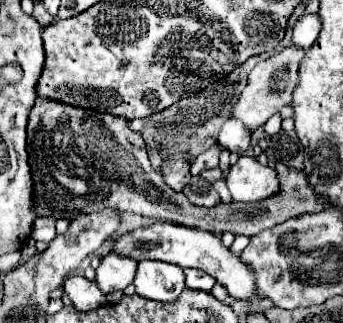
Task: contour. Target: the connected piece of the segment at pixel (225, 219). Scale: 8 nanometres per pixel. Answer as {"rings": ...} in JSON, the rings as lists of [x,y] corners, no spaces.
{"rings":[[[37,99],[35,107],[29,113],[27,133],[33,131],[33,145],[29,147],[29,163],[33,169],[35,181],[35,207],[39,215],[65,217],[75,219],[79,213],[93,213],[105,207],[117,207],[121,211],[133,211],[145,217],[155,217],[171,223],[179,223],[191,229],[211,231],[215,235],[231,231],[233,235],[257,235],[263,229],[279,225],[291,217],[301,213],[317,213],[327,207],[325,201],[319,201],[311,185],[307,183],[307,175],[303,171],[289,169],[277,163],[277,175],[281,179],[279,195],[271,195],[271,199],[263,199],[259,203],[219,203],[211,209],[195,207],[187,201],[183,193],[175,193],[161,177],[159,171],[149,161],[145,139],[139,131],[129,129],[129,119],[117,115],[105,115],[97,111],[87,111],[83,107],[67,107],[65,103],[55,103],[55,99]]]}

